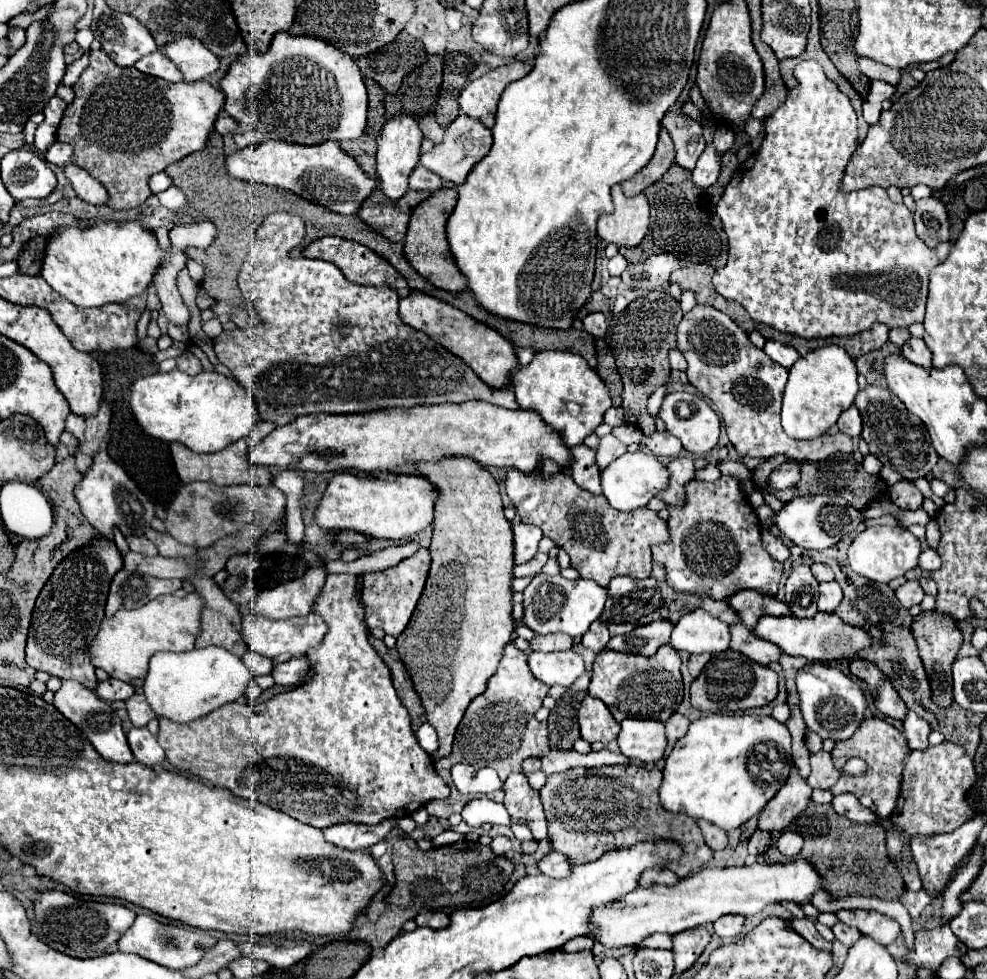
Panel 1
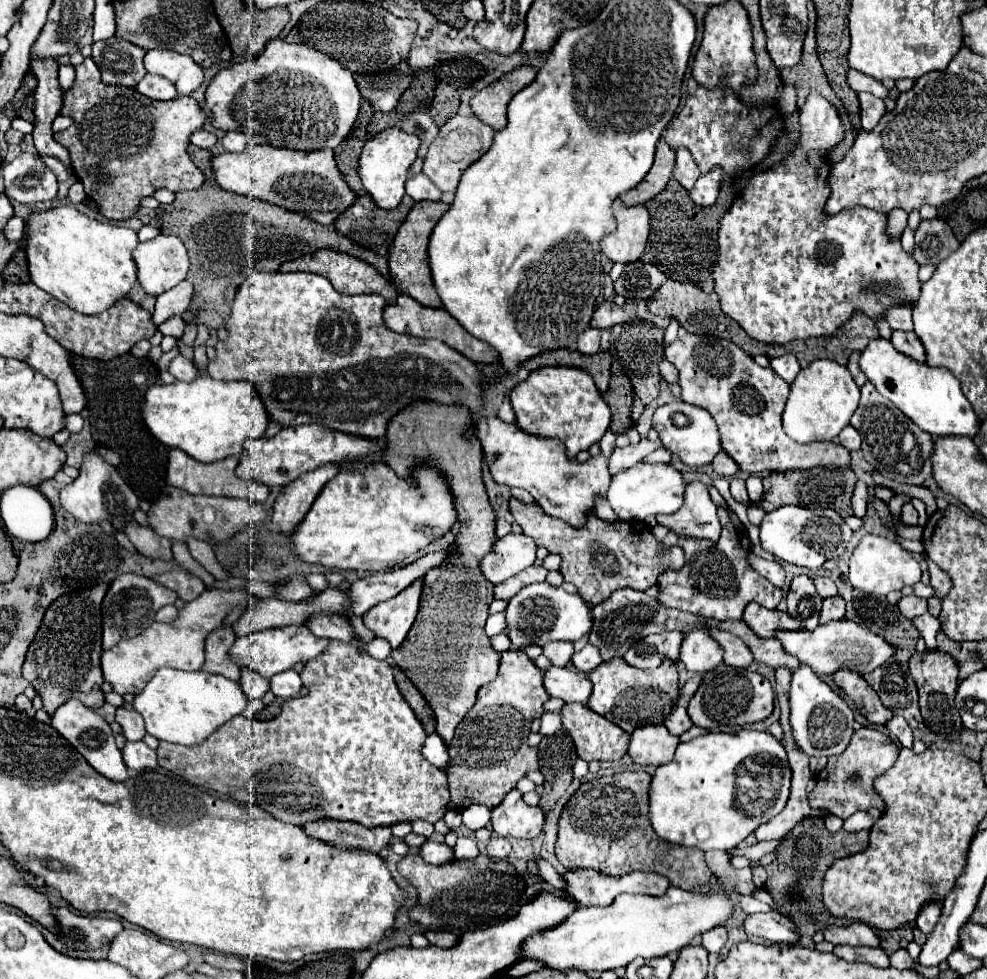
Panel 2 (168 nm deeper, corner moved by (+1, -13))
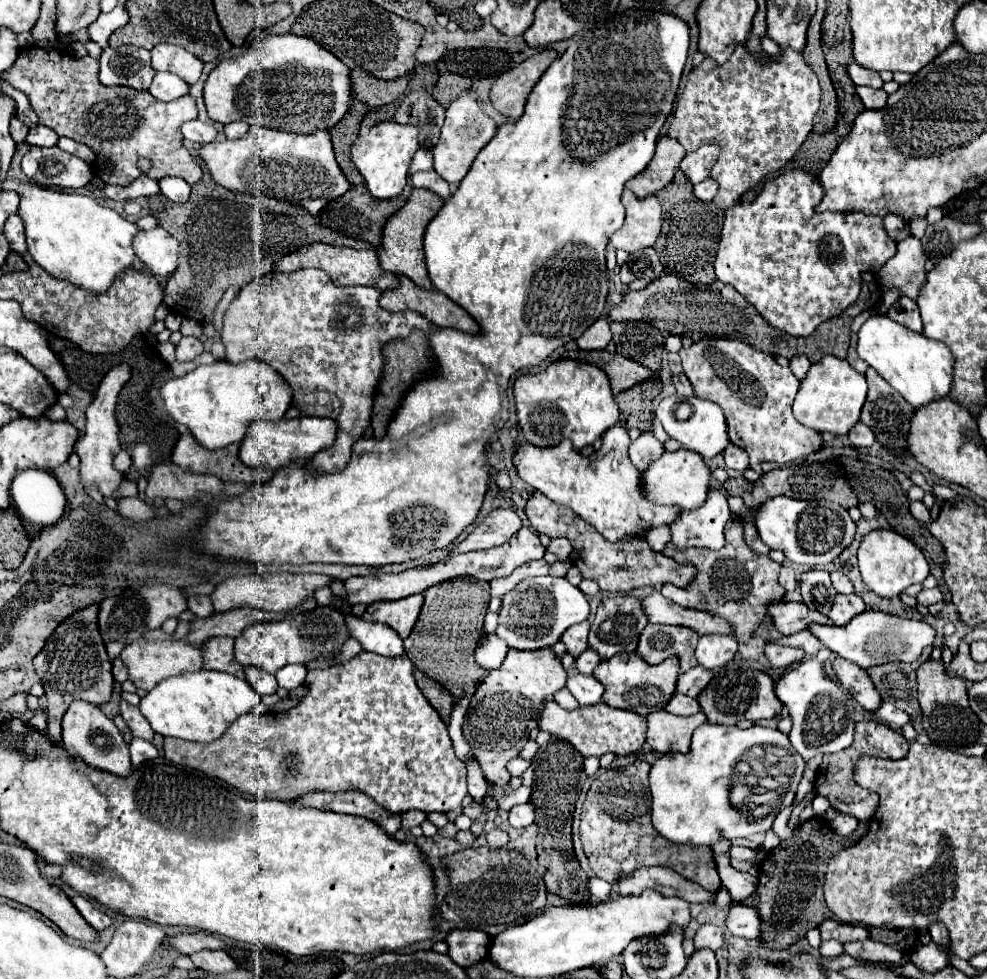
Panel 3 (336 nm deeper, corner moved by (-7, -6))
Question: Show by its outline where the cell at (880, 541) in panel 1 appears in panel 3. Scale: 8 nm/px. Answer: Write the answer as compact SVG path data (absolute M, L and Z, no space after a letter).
M873 530L869 532L857 550L859 558L859 570L863 576L863 582L879 596L891 598L899 596L907 586L921 584L929 576L929 564L925 560L925 554L905 536L893 532L893 530Z

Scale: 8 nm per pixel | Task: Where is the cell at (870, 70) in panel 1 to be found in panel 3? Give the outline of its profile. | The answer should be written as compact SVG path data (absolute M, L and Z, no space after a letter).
M851 62L847 66L847 72L849 72L849 78L853 80L853 84L861 84L861 86L871 86L871 88L881 88L883 86L883 80L877 72L873 70L867 70L863 66L859 66L857 62Z

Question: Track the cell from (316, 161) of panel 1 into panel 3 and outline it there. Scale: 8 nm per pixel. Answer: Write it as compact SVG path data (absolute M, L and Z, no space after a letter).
M251 126L243 138L209 142L199 150L199 156L207 164L211 178L223 188L285 200L303 206L311 214L319 214L327 202L351 188L335 160L331 136L323 130L315 134L289 134Z

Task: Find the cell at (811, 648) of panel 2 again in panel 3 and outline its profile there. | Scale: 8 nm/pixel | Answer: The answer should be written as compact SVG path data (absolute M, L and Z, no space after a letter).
M865 610L863 614L855 616L847 626L823 626L811 624L809 632L813 632L829 650L837 656L855 662L861 668L873 668L885 662L915 662L927 646L935 642L935 628L923 620L909 620L899 618L885 612Z

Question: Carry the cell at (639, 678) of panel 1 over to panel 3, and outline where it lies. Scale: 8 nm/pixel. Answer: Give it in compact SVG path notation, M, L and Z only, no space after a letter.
M637 652L617 654L613 658L601 660L601 664L595 668L593 676L605 686L605 694L603 694L605 704L647 716L651 712L663 710L667 706L667 702L671 700L671 696L675 692L677 676L679 676L679 660L675 660L675 656L671 656L657 666L651 666Z

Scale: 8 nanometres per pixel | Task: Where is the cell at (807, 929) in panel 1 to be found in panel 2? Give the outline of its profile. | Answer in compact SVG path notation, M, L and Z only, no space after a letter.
M779 911L749 915L745 921L745 933L769 939L773 943L799 943L799 933L795 931L793 919L783 917Z

